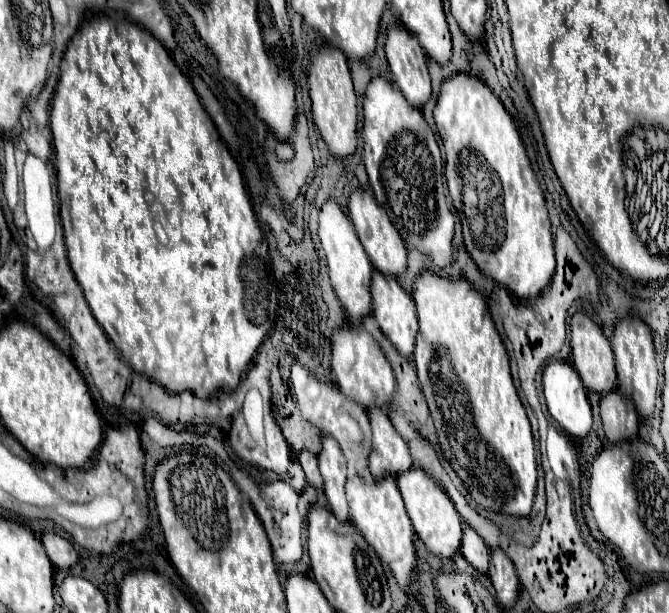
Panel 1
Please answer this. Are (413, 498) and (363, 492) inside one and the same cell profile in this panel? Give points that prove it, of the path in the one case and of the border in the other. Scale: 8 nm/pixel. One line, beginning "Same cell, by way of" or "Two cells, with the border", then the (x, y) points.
Two cells, with the border (395, 478), (404, 505), (406, 506), (408, 517), (410, 517), (410, 521), (412, 527), (414, 528), (415, 536), (417, 539)

